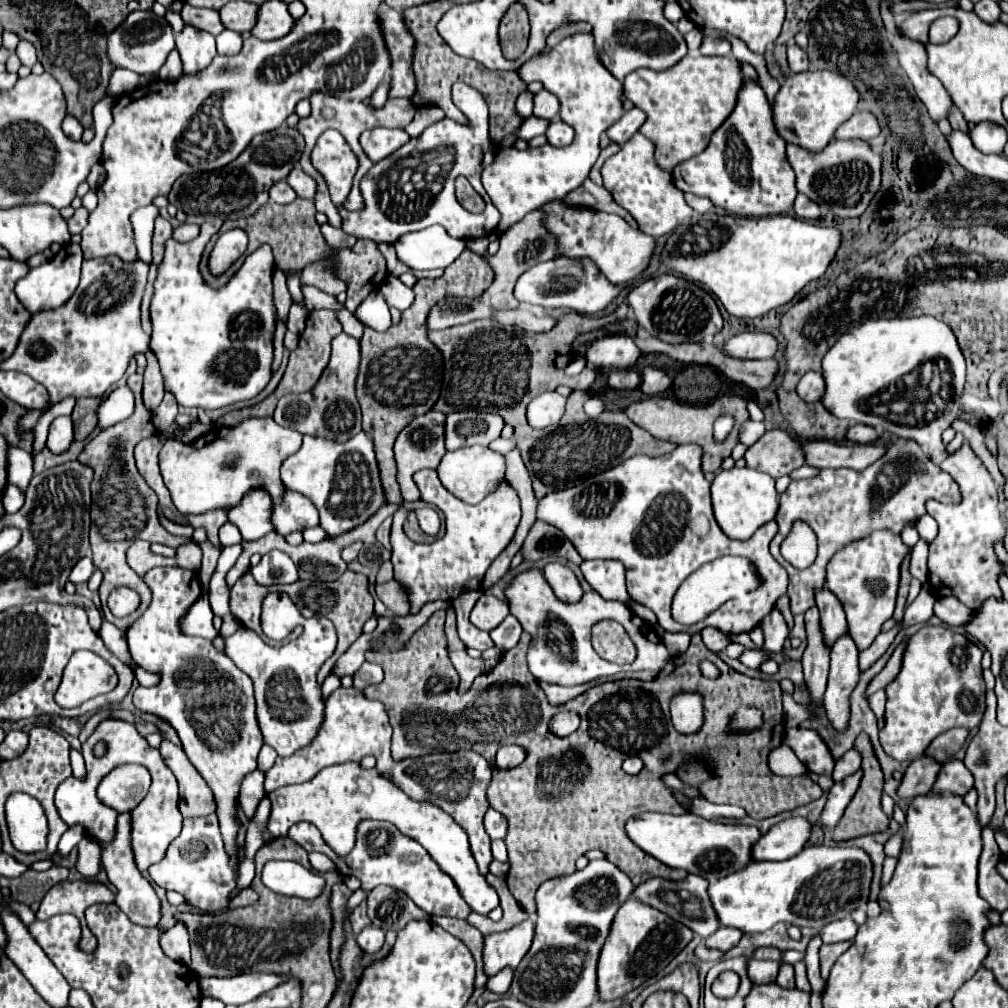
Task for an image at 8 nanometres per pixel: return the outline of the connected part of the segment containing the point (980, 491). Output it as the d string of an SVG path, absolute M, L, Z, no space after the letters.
M962 444L962 448L948 456L940 468L958 482L962 500L958 504L926 504L928 514L940 526L936 540L930 544L928 584L936 598L946 598L952 594L972 612L978 612L982 602L990 596L1002 600L998 578L1004 574L1004 566L994 552L994 542L1004 540L1006 526L998 512L998 488L982 460L972 452L970 444Z

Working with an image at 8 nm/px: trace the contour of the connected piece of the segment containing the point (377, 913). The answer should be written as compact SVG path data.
M378 886L368 894L368 916L374 926L382 930L402 930L410 920L430 920L406 894Z

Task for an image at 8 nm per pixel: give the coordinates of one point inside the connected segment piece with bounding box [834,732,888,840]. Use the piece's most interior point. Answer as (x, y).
(863, 816)

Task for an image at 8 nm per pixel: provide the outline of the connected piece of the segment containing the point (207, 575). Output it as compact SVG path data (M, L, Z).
M206 540L206 542L200 544L200 548L203 553L202 564L198 573L198 578L202 589L204 591L208 591L209 582L216 569L217 560L220 556L222 547L216 547Z

